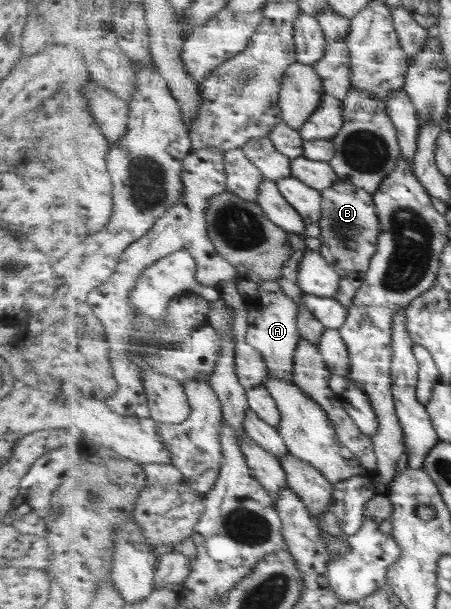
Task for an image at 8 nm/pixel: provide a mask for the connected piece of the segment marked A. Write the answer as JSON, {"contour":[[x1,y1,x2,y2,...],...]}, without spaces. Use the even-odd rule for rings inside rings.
{"contour":[[277,280,260,283,257,298,251,300,253,308,259,308,261,316,253,316,249,322,247,342,264,353,270,374,275,378,294,380,297,349,302,341,299,328,300,306,290,297]]}

